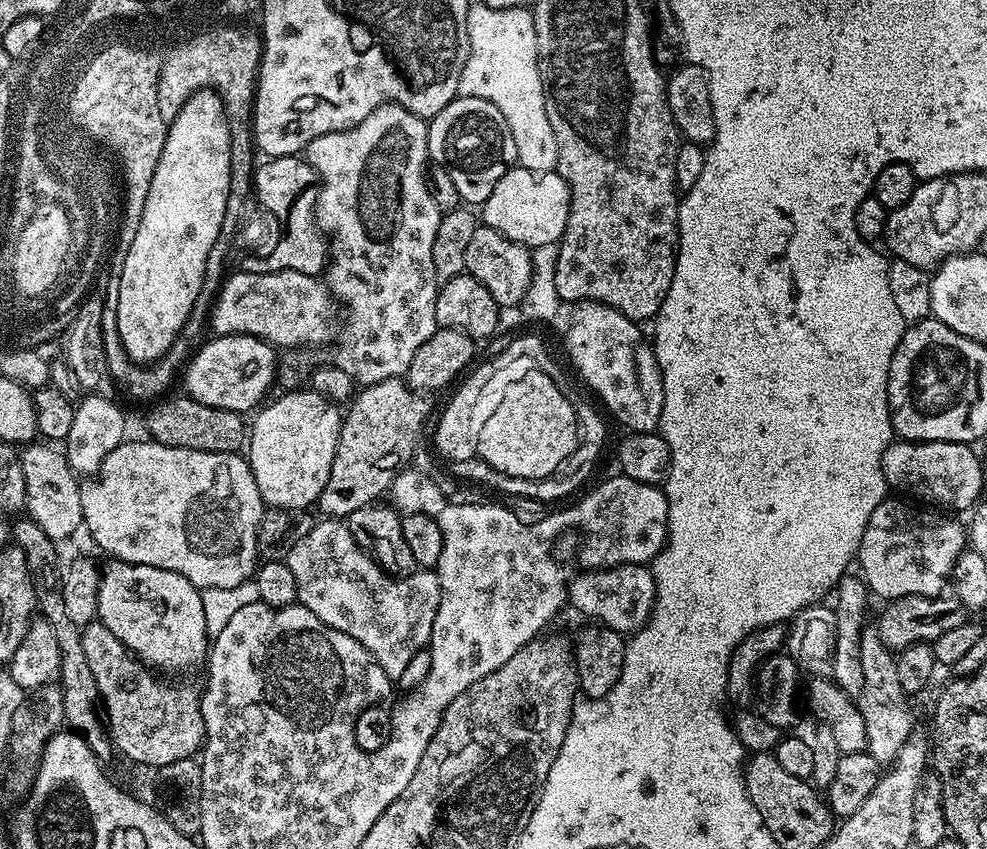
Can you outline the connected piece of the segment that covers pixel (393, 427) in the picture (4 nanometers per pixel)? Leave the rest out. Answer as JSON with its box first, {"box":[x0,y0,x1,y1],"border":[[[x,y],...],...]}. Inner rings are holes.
{"box":[318,379,424,518],"border":[[[403,379],[383,380],[377,384],[361,387],[347,405],[342,416],[340,437],[330,466],[330,478],[326,478],[326,490],[322,490],[318,508],[328,518],[348,518],[351,512],[364,508],[383,497],[399,472],[413,463],[412,451],[420,440],[424,428],[424,400],[421,393],[408,387]]]}

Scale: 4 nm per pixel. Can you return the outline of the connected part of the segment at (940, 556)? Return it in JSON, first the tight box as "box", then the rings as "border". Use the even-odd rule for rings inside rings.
{"box":[858,498,966,602],"border":[[[885,498],[866,522],[858,553],[862,579],[869,593],[881,596],[884,602],[907,596],[939,596],[949,587],[954,566],[966,550],[965,525],[963,528],[948,514],[916,516],[915,510],[900,500]]]}

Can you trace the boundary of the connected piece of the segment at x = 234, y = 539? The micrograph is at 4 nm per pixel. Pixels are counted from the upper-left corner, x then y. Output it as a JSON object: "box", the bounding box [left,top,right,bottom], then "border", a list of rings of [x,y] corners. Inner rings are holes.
{"box":[80,438,266,590],"border":[[[141,438],[141,440],[129,439],[119,444],[110,454],[106,454],[103,464],[98,469],[100,484],[85,483],[80,489],[82,498],[82,514],[84,515],[83,527],[88,528],[92,540],[104,552],[109,552],[109,557],[122,560],[125,564],[141,564],[142,566],[158,566],[162,570],[174,570],[182,574],[190,583],[203,590],[205,588],[229,588],[238,586],[242,582],[253,579],[258,567],[258,530],[266,511],[266,505],[258,494],[258,482],[254,482],[252,467],[248,465],[243,455],[235,452],[203,452],[202,450],[182,450],[162,446],[154,440]]]}

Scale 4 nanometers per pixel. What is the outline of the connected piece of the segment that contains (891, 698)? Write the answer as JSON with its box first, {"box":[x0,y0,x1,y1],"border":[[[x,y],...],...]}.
{"box":[858,627,914,766],"border":[[[865,627],[862,634],[862,690],[858,697],[860,713],[866,722],[868,753],[882,766],[894,762],[896,755],[914,730],[909,696],[898,682],[896,657],[882,642],[875,627]]]}

